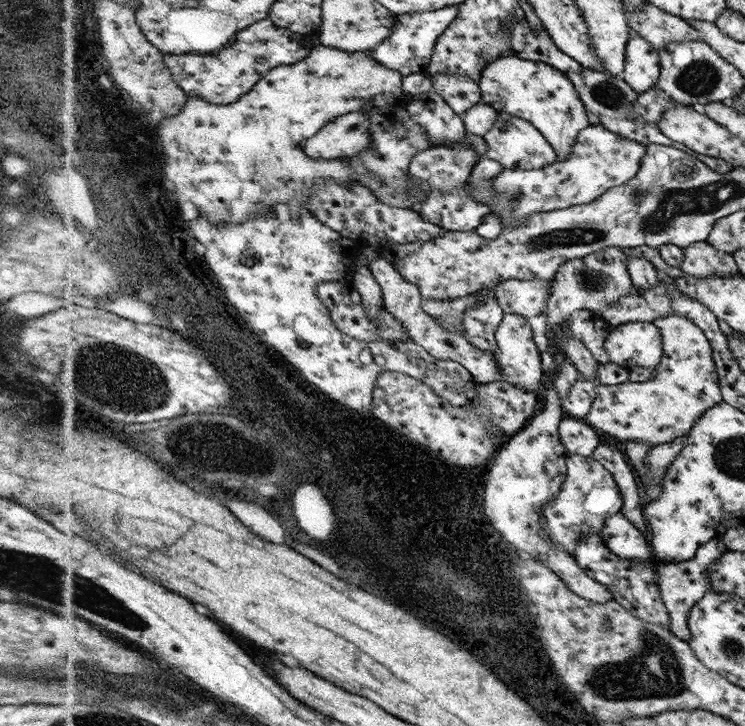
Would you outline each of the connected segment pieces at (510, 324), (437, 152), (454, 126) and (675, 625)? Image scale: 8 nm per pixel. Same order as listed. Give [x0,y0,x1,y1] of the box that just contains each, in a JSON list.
[[495,314,545,393],[410,142,491,231],[404,90,465,144],[656,538,727,641]]

